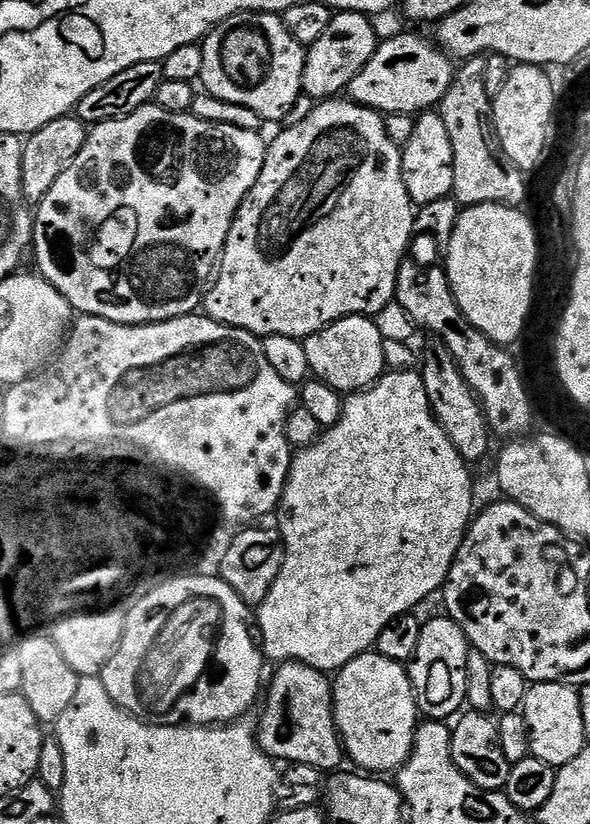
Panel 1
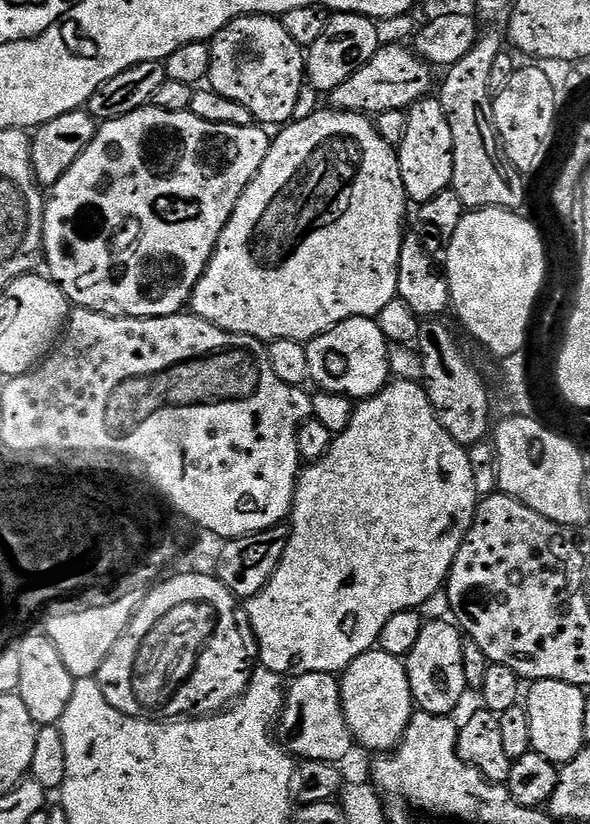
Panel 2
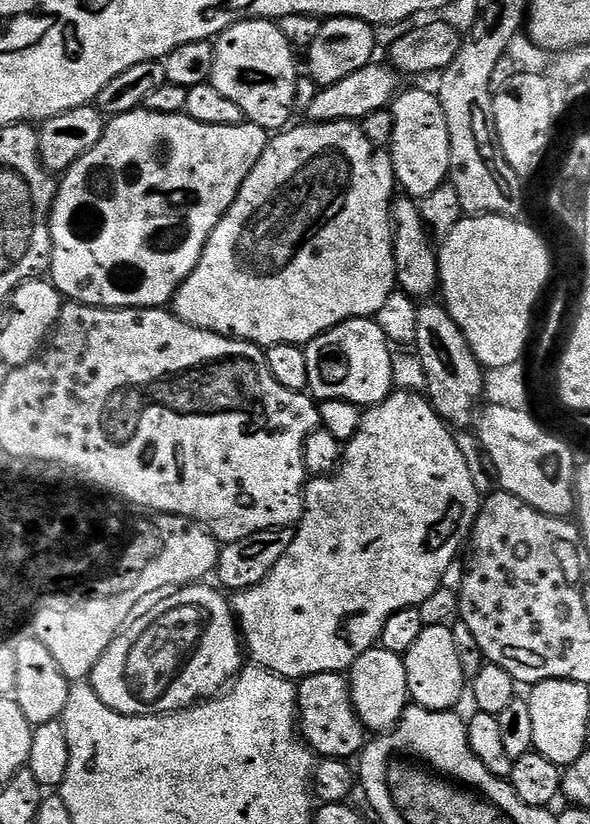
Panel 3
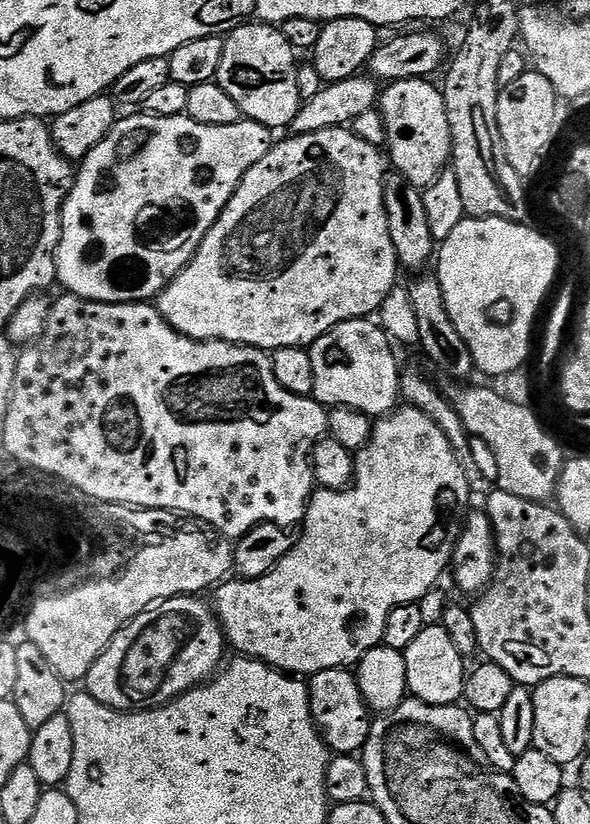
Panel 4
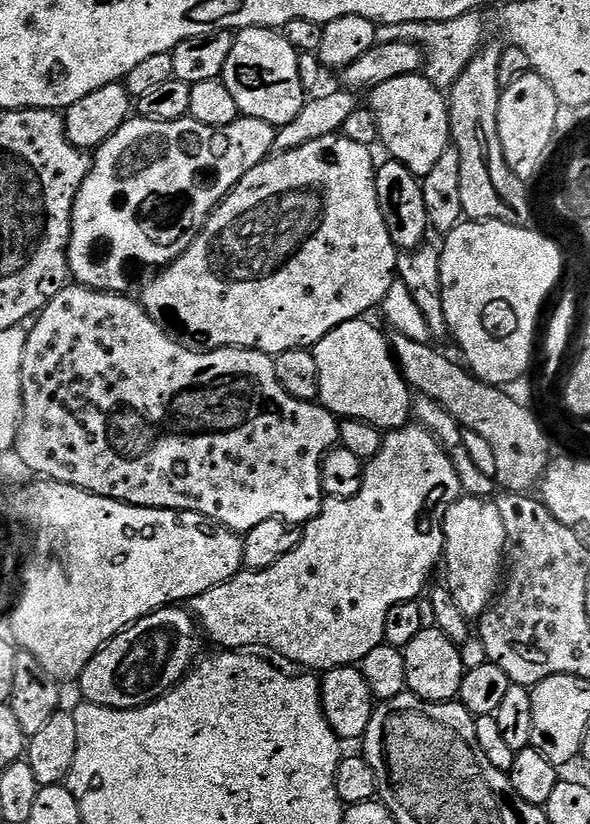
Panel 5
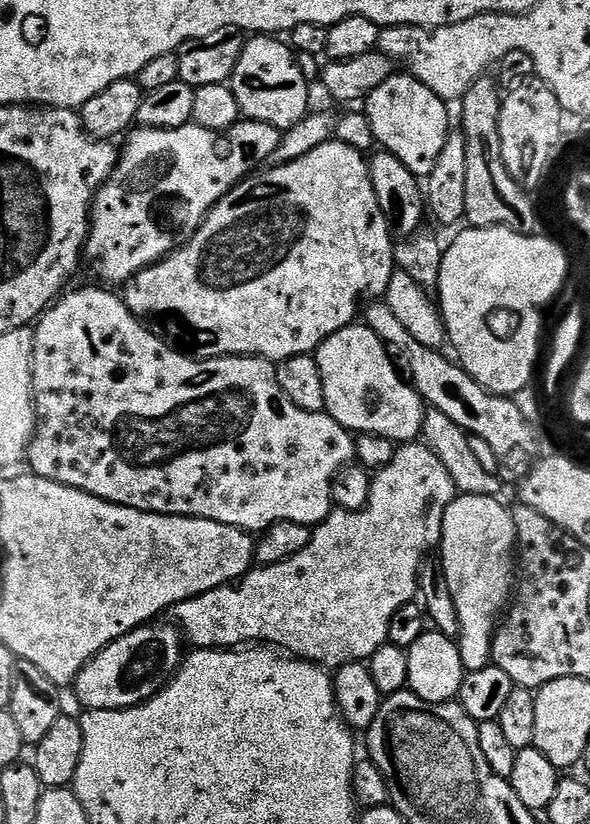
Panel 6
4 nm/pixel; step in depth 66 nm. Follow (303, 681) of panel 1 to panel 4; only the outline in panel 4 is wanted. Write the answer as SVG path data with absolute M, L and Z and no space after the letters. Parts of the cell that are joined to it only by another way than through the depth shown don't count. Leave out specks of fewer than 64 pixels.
M335 668L317 672L311 677L308 693L316 729L320 731L320 736L328 747L329 753L341 756L363 753L366 742L370 738L373 717L356 681L355 671Z

